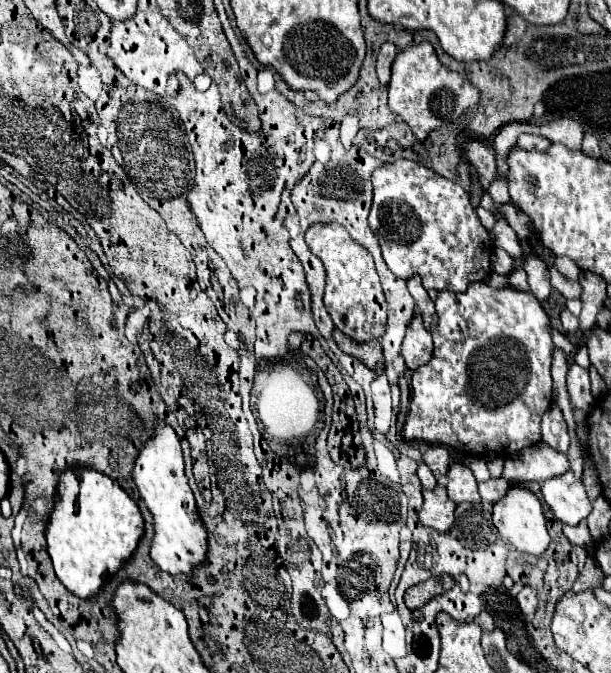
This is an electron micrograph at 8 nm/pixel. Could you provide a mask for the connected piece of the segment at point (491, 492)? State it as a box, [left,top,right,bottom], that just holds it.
[479,478,511,502]

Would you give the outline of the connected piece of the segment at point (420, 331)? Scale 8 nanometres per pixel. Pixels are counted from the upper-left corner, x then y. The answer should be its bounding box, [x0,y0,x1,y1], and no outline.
[401,314,433,370]

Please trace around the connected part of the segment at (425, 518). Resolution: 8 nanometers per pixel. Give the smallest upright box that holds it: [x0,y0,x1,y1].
[419,484,455,532]

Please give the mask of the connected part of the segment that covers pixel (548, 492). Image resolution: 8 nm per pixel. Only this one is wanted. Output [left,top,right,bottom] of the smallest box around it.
[541,472,591,526]

